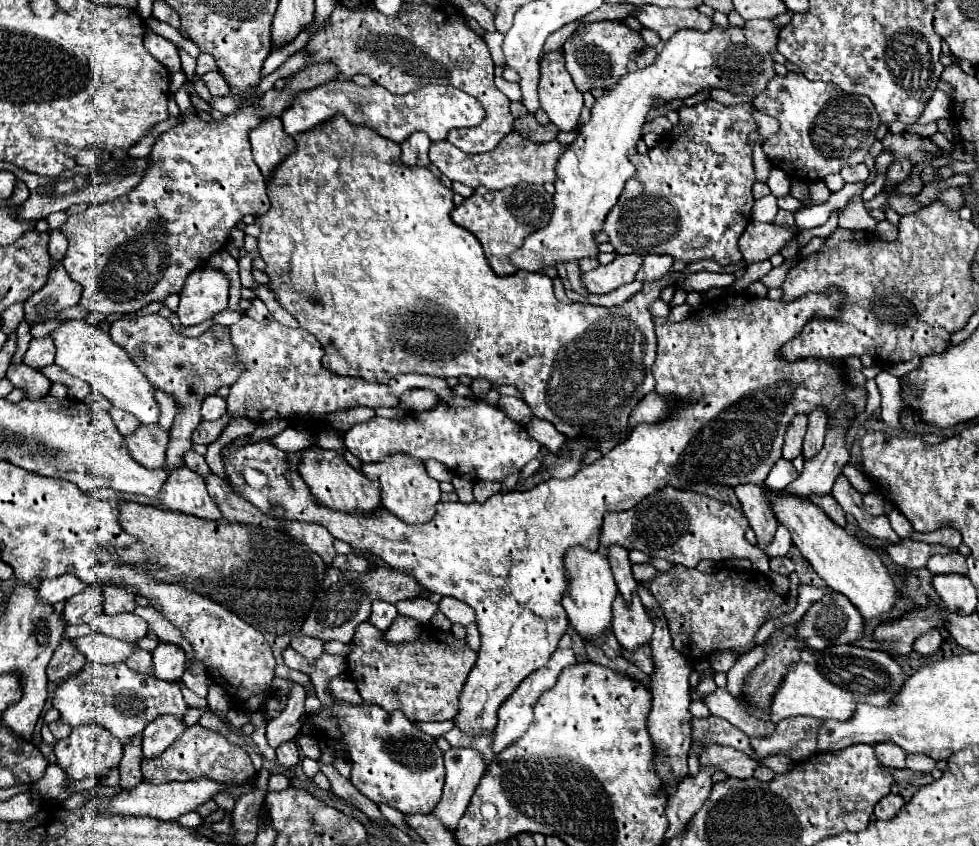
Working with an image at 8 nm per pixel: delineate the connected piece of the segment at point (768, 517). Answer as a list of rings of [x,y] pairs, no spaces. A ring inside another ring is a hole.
[[[738,485],[734,491],[742,503],[742,511],[744,511],[750,527],[756,533],[758,547],[764,551],[772,543],[776,527],[778,527],[776,515],[772,513],[772,503],[768,499],[768,493],[760,485]]]

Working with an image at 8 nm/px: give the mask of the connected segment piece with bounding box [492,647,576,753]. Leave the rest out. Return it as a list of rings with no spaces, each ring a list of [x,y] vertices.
[[[568,647],[568,649],[556,649],[556,651],[552,653],[552,657],[550,657],[550,661],[548,661],[542,669],[530,673],[530,675],[520,683],[520,687],[500,705],[500,709],[498,709],[496,735],[494,735],[494,741],[492,741],[492,751],[494,751],[494,753],[500,753],[504,747],[508,747],[510,743],[514,743],[516,739],[520,739],[520,737],[526,733],[528,725],[530,725],[532,719],[534,719],[534,715],[532,715],[532,705],[534,705],[534,701],[536,701],[546,689],[552,689],[552,687],[554,687],[554,683],[556,683],[560,671],[562,671],[564,667],[570,667],[570,665],[574,665],[574,663],[576,663],[576,655],[574,655],[574,651],[572,651],[570,647]]]

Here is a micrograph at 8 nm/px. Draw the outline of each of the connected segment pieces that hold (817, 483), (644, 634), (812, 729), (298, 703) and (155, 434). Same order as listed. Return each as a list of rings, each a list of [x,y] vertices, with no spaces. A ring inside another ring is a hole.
[[[834,423],[834,427],[828,427],[822,451],[814,459],[804,461],[804,471],[796,481],[792,481],[784,489],[784,493],[804,497],[804,499],[808,499],[810,495],[832,493],[832,485],[836,477],[840,475],[842,467],[850,461],[850,453],[844,443],[848,427],[850,423],[848,425],[844,423],[844,427],[840,429],[838,429],[838,423]]]
[[[618,595],[612,607],[614,607],[612,631],[618,643],[628,651],[636,651],[642,645],[650,645],[654,633],[654,621],[640,603],[640,597],[634,595],[632,603],[626,603]]]
[[[788,717],[776,725],[772,737],[750,737],[750,745],[758,757],[788,755],[794,761],[802,761],[816,753],[816,731],[820,729],[820,723],[822,723],[820,719],[812,717]]]
[[[294,683],[288,691],[288,703],[284,707],[284,711],[270,719],[268,727],[266,727],[266,739],[268,739],[268,745],[270,747],[278,747],[286,741],[292,741],[300,727],[304,725],[306,721],[306,711],[304,711],[304,699],[306,699],[306,689],[304,685],[300,683]]]
[[[140,425],[132,435],[124,437],[128,453],[146,469],[158,469],[166,463],[168,433],[160,425]]]

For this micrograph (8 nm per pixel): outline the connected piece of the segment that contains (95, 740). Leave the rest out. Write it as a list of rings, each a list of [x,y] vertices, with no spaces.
[[[88,723],[88,725],[74,727],[68,739],[56,741],[54,755],[56,755],[56,765],[60,765],[62,771],[68,775],[66,787],[72,787],[72,781],[82,781],[92,775],[102,779],[104,775],[108,775],[108,771],[116,769],[122,757],[122,743],[110,731]]]

